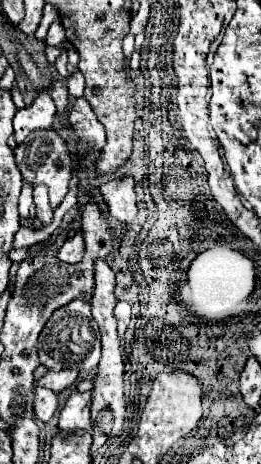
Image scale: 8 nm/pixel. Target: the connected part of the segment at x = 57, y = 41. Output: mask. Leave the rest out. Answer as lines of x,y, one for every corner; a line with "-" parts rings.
55,20
47,32
47,38
45,38
45,44
47,46
55,46
55,48
61,48
65,44
65,32
63,32
63,24
59,20

